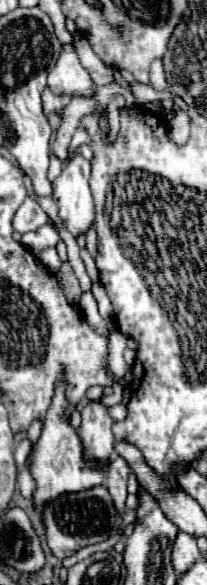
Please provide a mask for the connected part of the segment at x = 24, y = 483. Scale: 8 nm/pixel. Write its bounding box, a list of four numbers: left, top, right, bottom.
[17,465,35,499]

